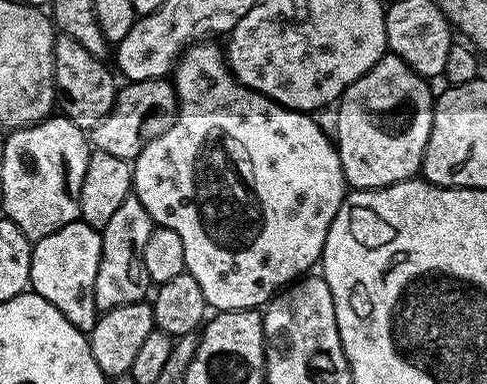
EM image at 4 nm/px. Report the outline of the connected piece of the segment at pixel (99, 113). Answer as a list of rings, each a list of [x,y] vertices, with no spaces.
[[[59,35],[54,42],[54,91],[60,101],[61,115],[66,116],[76,127],[89,130],[112,110],[116,95],[115,73],[105,68],[97,56],[88,54],[76,38]]]

